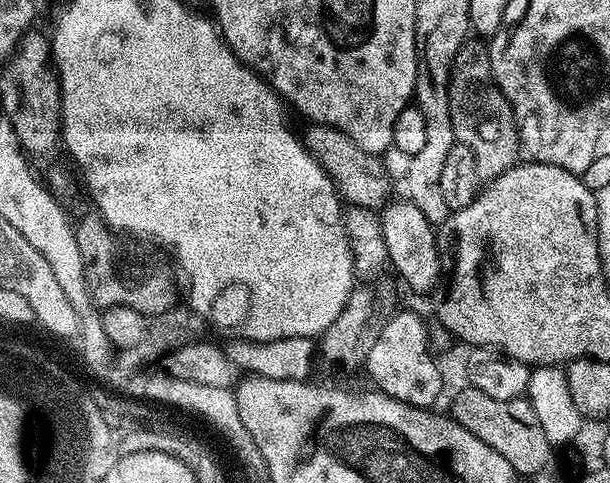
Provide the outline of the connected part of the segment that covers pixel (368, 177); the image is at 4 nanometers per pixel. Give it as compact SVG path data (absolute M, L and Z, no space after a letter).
M313 122L305 125L306 133L301 133L302 145L310 152L310 157L317 162L330 176L334 188L339 197L347 205L355 204L365 208L381 209L387 203L386 195L392 192L392 181L385 170L378 170L382 165L381 159L375 153L365 152L352 138L345 136L340 130L336 130L327 124L315 124Z

